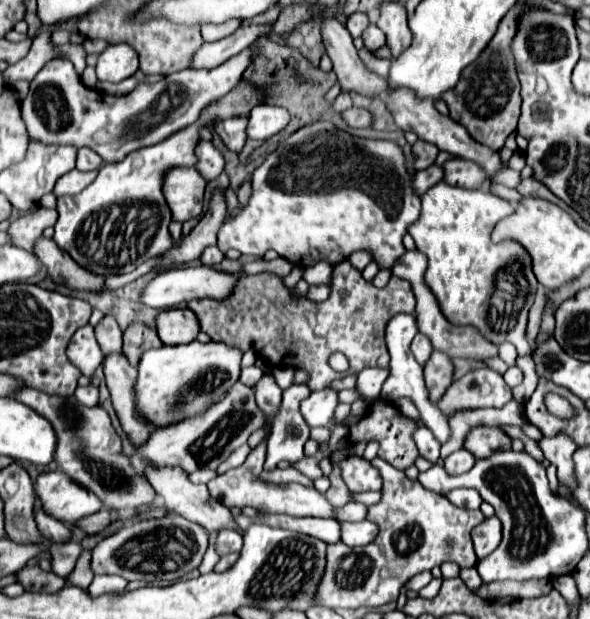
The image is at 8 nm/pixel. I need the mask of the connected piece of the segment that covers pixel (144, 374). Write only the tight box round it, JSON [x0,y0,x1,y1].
[136,342,242,426]

